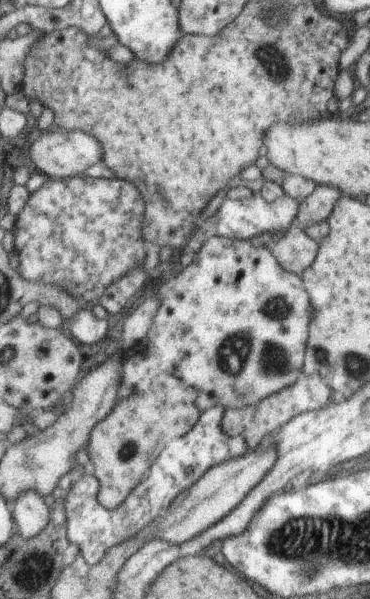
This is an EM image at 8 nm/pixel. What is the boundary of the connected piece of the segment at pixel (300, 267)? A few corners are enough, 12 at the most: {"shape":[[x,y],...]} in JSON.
{"shape":[[294,223],[270,249],[298,275],[314,262],[318,244]]}

